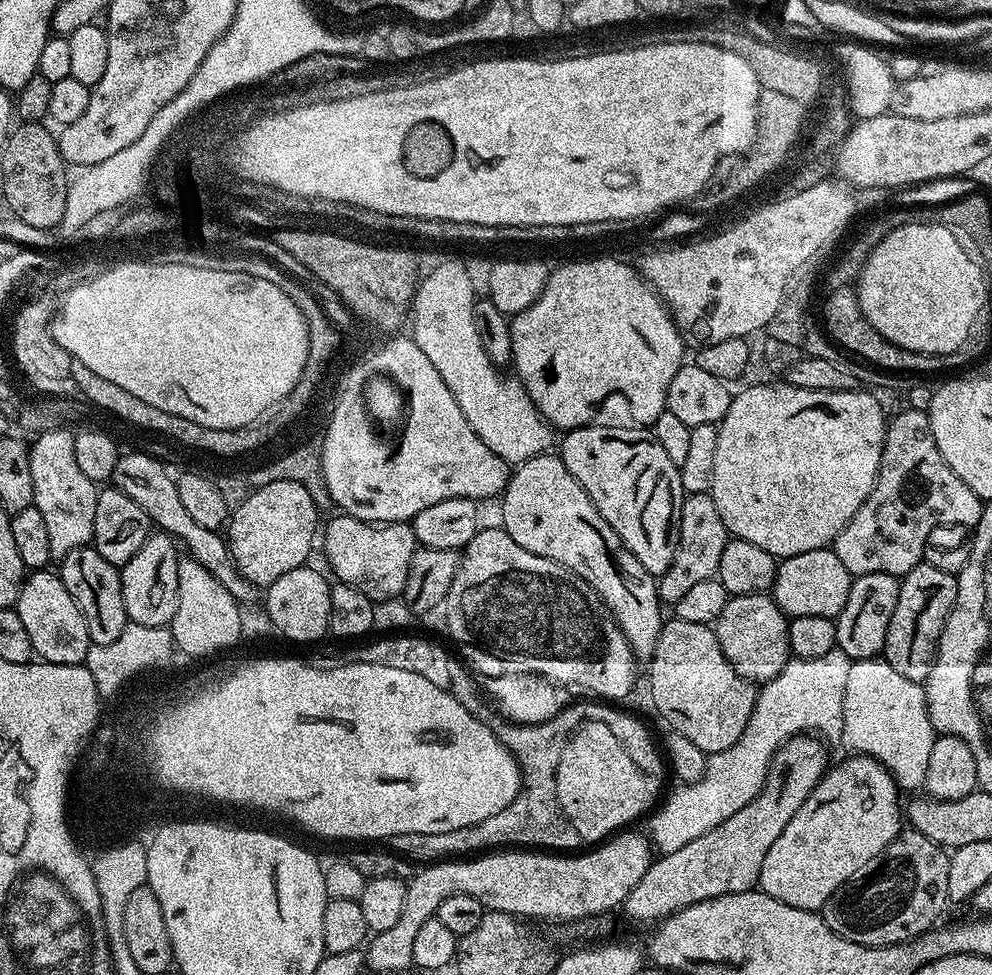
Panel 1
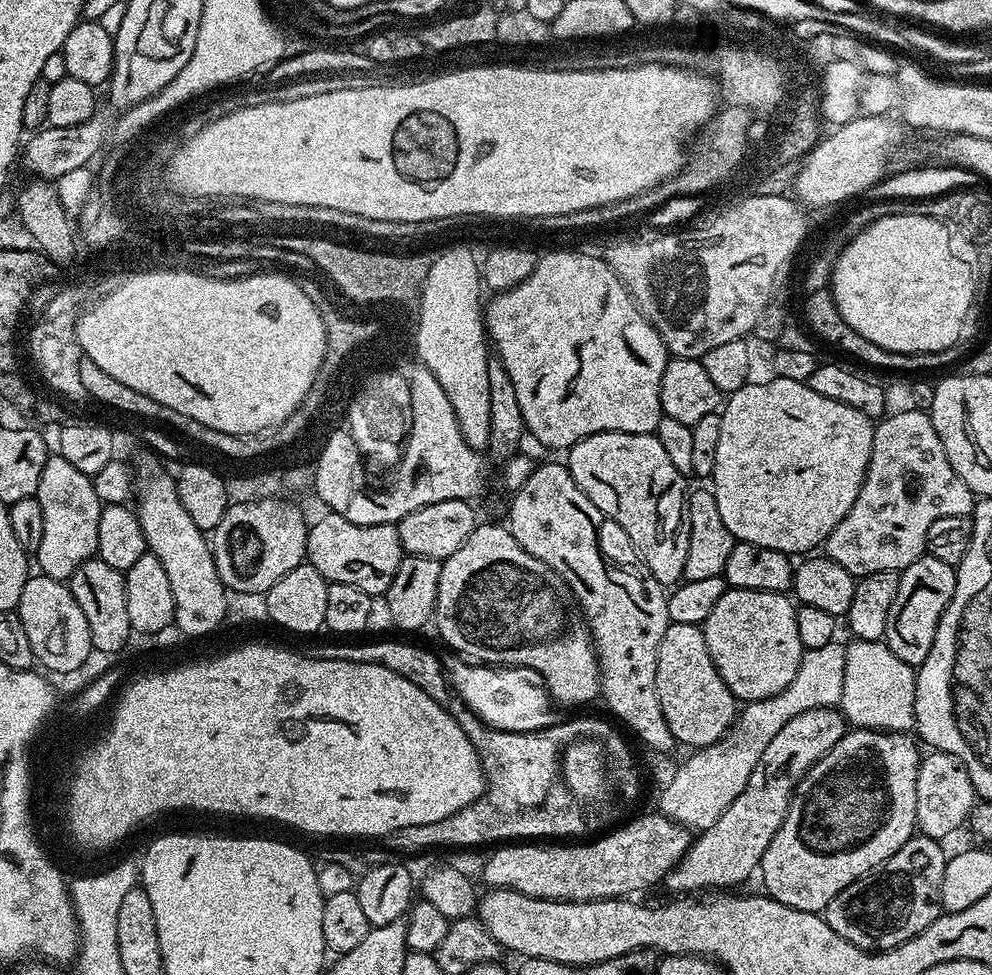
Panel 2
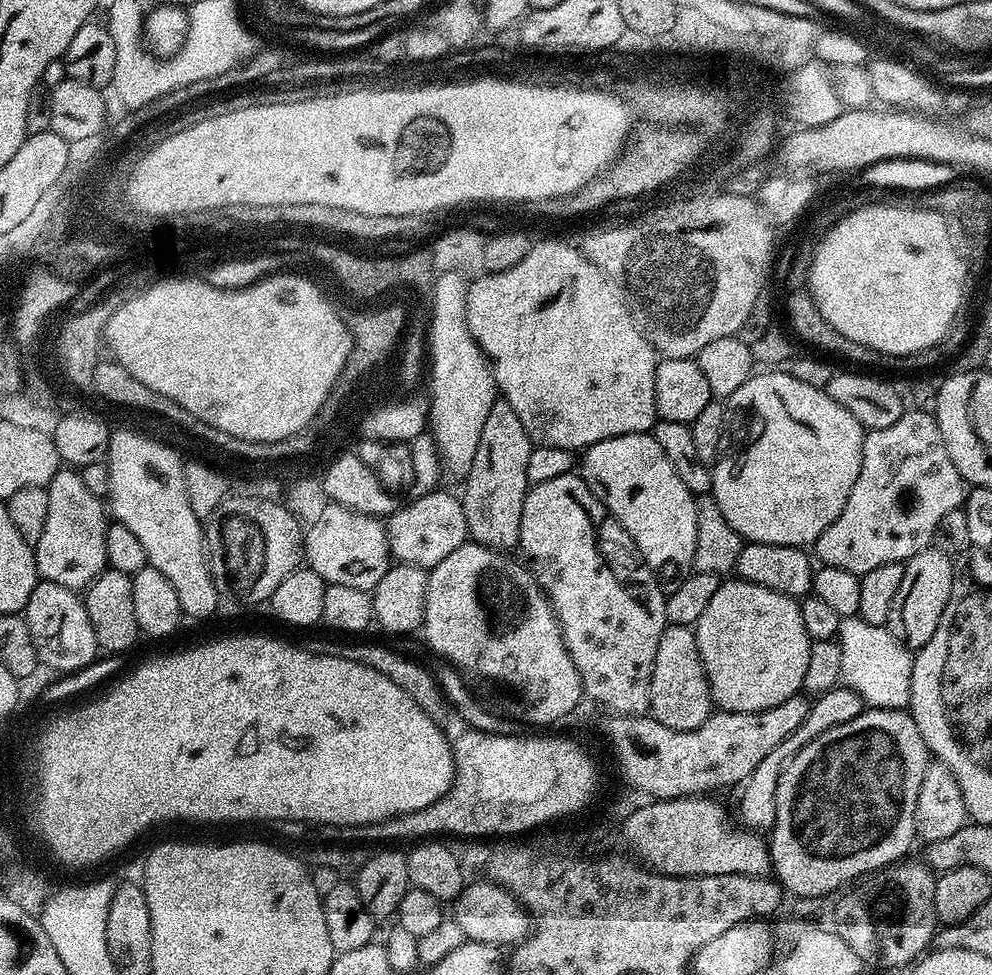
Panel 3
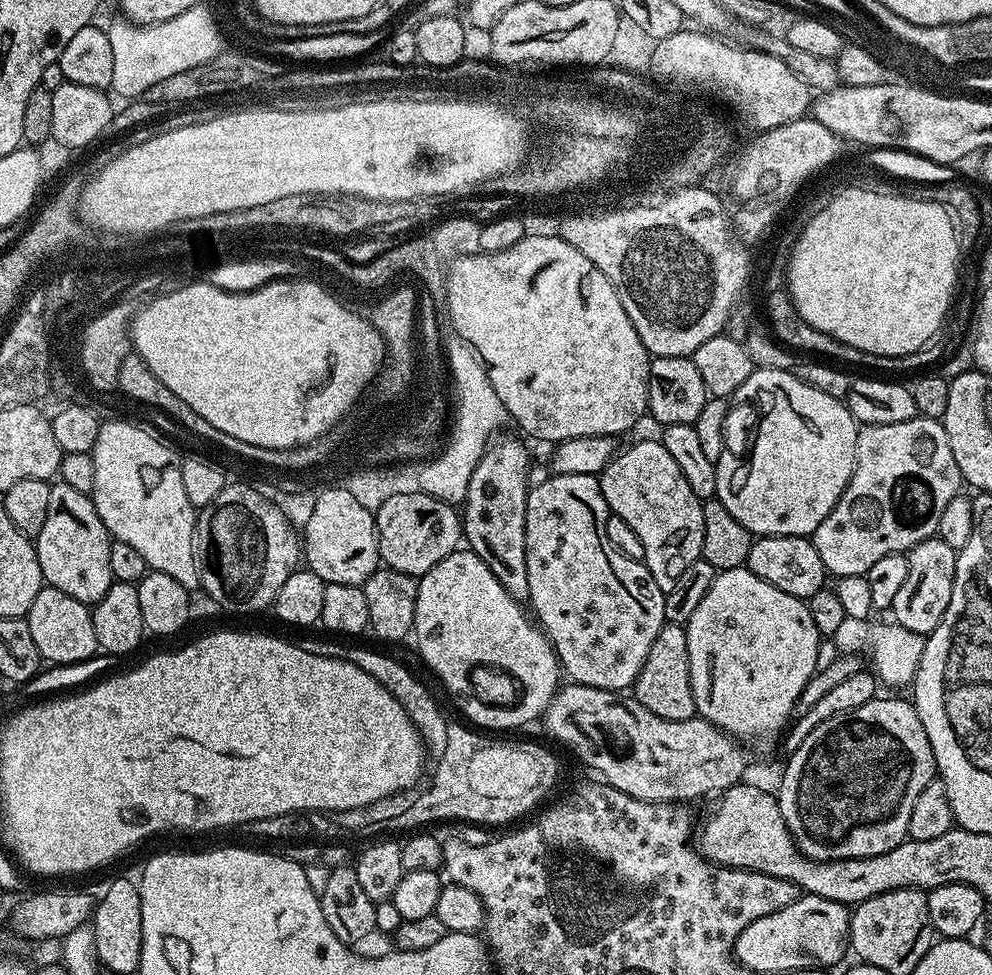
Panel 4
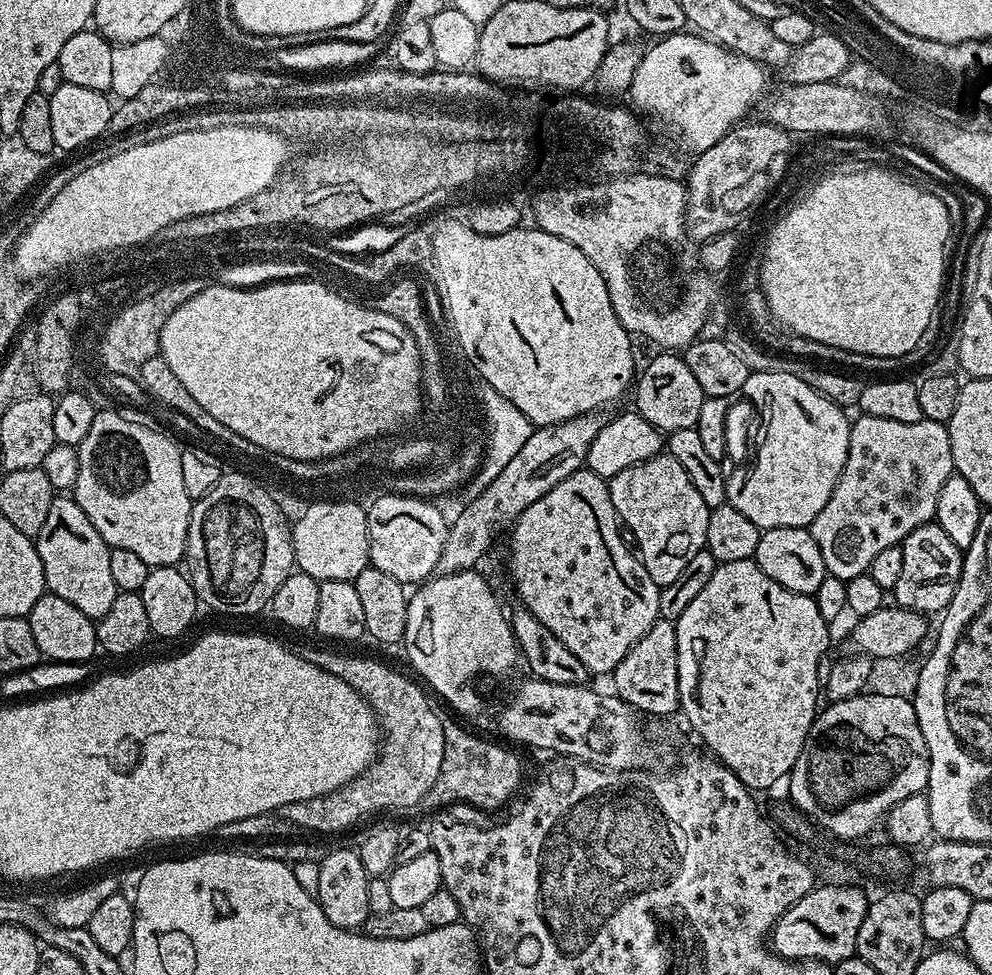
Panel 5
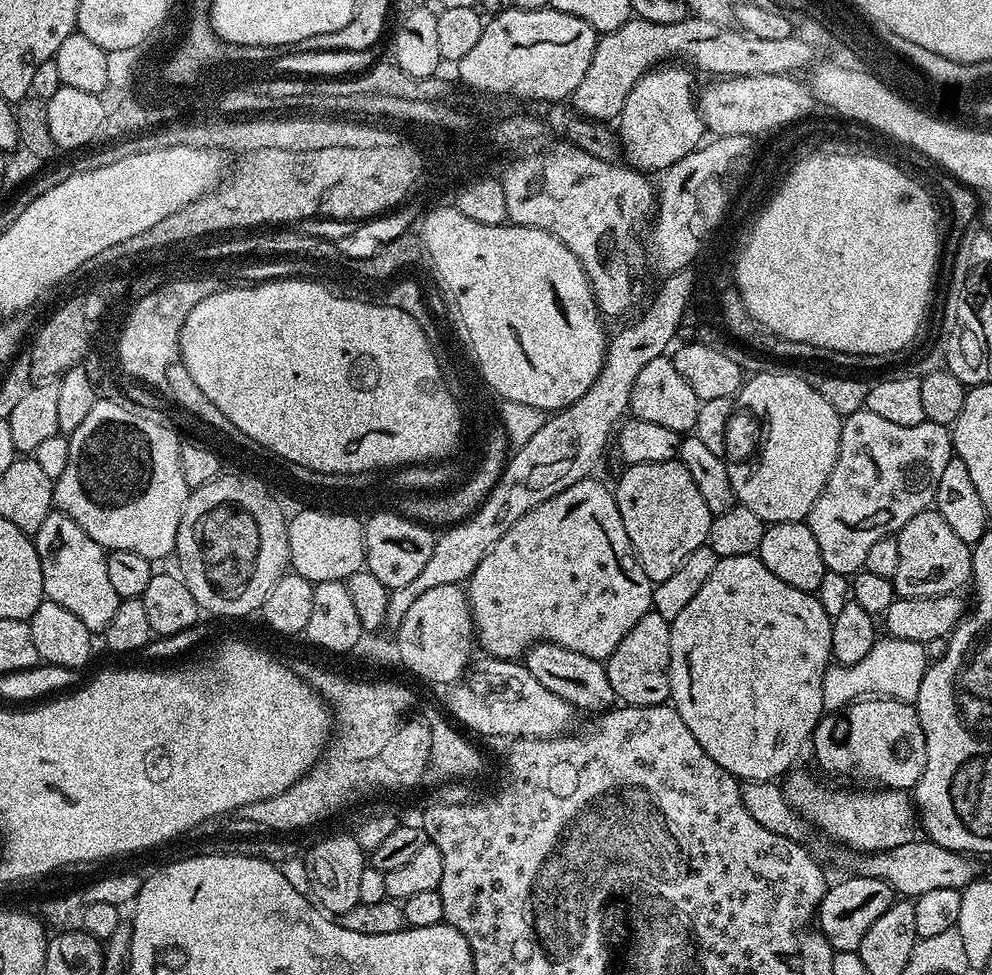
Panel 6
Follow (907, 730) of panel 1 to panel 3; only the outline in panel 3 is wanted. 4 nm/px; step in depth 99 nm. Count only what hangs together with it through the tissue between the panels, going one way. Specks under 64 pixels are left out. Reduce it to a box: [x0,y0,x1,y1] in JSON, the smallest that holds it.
[837,616,913,708]

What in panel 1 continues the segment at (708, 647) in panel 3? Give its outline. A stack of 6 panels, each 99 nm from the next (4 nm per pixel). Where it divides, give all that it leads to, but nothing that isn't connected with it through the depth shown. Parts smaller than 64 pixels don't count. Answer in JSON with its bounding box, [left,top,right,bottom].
[715,592,790,686]

